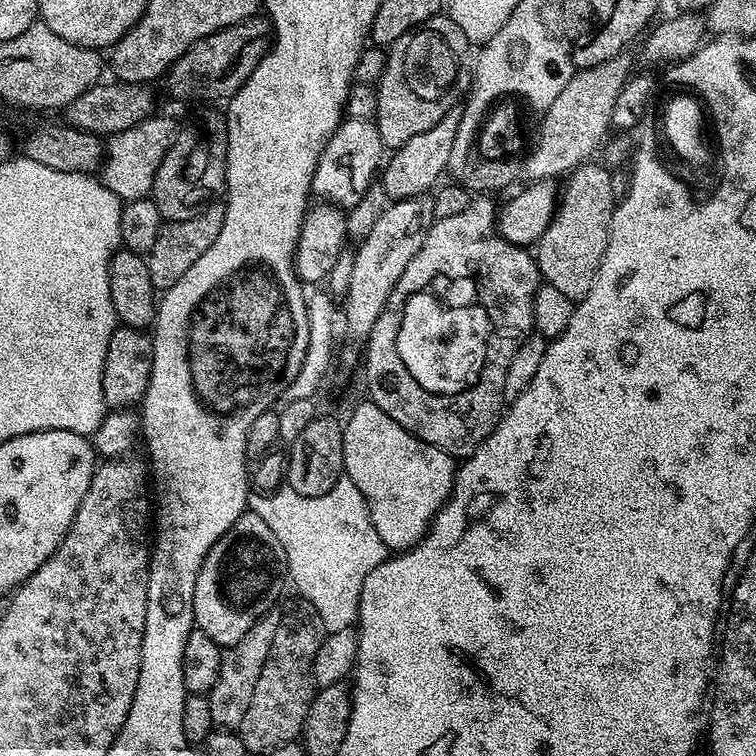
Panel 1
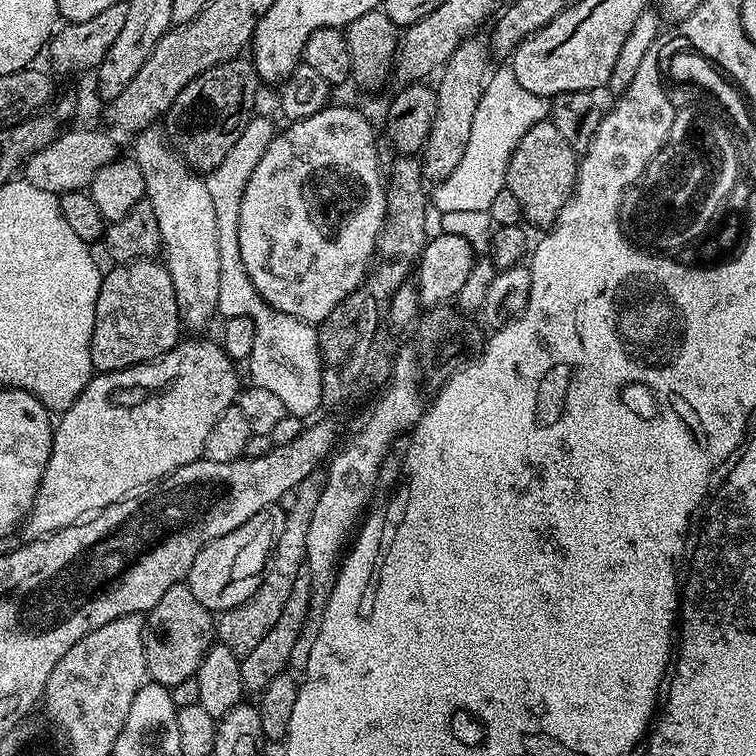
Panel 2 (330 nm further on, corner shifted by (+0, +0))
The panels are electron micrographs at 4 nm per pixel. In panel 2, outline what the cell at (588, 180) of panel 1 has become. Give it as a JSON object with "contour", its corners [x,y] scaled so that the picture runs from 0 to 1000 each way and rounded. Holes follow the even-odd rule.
{"contour":[[[729,157],[701,167],[701,172],[690,177],[690,188],[685,188],[669,225],[669,247],[685,262],[697,295],[704,295],[713,304],[725,304],[734,298],[741,279],[750,272],[762,249],[763,221],[763,197],[743,183],[738,167],[733,167]]]}

